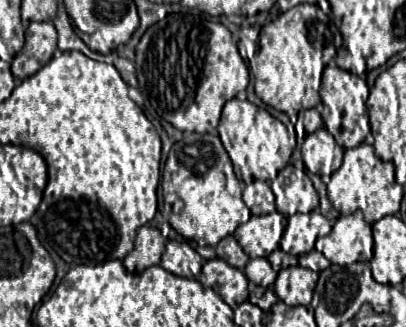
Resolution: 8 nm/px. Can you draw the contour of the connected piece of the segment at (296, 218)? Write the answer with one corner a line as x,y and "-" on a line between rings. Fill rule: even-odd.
312,211
307,214
296,213
287,219
287,226
280,241
280,248
284,249
290,255
300,255
314,249
313,240
324,233
330,233
332,226
330,221
321,215
318,211
-
282,240
284,242
282,243
-
309,240
308,247
298,247
298,241
-
290,247
294,247
291,249

